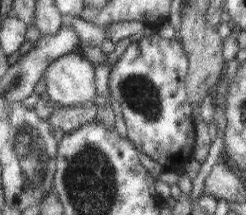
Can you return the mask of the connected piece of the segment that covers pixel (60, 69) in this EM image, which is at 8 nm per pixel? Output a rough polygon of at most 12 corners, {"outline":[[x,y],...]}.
{"outline":[[73,52],[43,74],[63,106],[95,102],[97,66]]}

